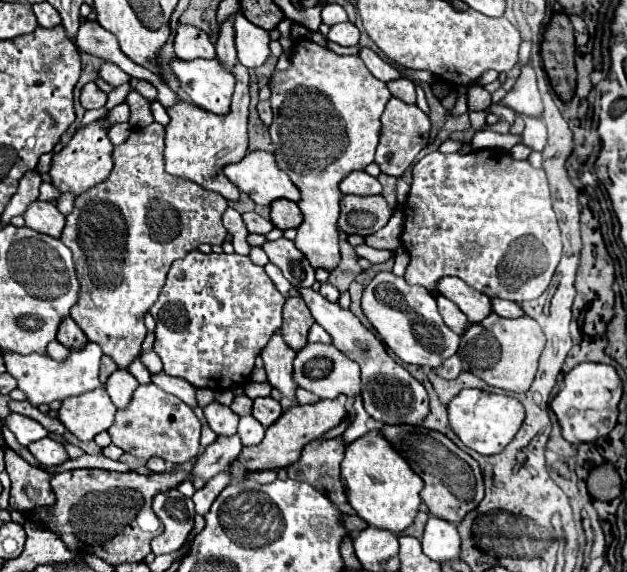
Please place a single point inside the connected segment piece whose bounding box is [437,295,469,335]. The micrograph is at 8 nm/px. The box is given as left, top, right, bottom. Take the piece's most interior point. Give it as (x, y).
(454, 319)

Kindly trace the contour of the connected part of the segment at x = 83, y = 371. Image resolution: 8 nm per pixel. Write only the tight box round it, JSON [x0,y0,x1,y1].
[3,343,101,407]

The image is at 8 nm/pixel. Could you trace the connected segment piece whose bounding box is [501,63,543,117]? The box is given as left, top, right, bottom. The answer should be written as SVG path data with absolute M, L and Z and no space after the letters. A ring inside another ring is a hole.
M527 63L523 67L513 89L505 95L505 99L501 103L511 107L517 113L525 113L525 115L533 115L533 117L541 115L543 103L541 103L541 95L539 95L537 83L535 83L535 71L531 69L531 63Z

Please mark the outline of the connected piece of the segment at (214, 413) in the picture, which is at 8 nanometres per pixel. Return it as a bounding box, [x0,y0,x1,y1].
[205,401,239,435]

